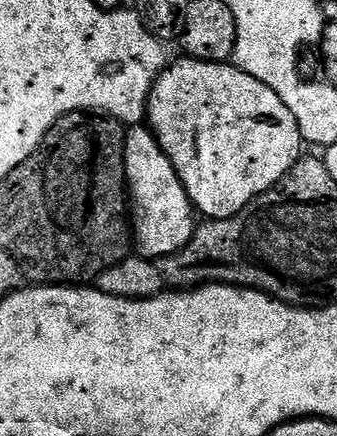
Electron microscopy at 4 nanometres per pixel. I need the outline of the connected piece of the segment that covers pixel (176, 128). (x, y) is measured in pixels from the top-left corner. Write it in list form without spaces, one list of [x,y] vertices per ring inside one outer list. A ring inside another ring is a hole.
[[[188,56],[182,57],[182,59],[182,62],[177,62],[174,66],[166,65],[158,74],[157,81],[153,84],[153,90],[149,94],[147,122],[153,131],[153,135],[157,137],[157,142],[163,148],[163,152],[171,160],[183,188],[187,192],[189,201],[193,204],[194,211],[198,215],[205,214],[201,216],[209,220],[230,218],[239,213],[244,206],[251,204],[253,198],[258,198],[260,194],[270,190],[276,182],[283,180],[285,173],[297,163],[298,158],[302,157],[303,150],[301,150],[301,146],[303,147],[303,139],[297,127],[295,116],[291,116],[291,108],[287,108],[287,104],[283,104],[283,100],[279,100],[279,96],[275,96],[275,92],[271,92],[271,88],[267,88],[267,84],[255,80],[255,76],[238,70],[236,65],[233,64],[200,62],[199,59]]]

